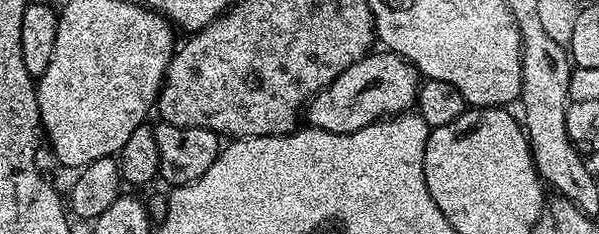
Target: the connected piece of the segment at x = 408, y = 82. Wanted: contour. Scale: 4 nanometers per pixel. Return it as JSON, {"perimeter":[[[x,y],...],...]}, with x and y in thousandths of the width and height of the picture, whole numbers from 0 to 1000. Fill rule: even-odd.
{"perimeter":[[[624,214],[601,265],[581,282],[574,316],[568,316],[546,376],[529,393],[508,466],[508,496],[516,543],[533,547],[554,573],[588,573],[616,530],[628,530],[633,513],[656,504],[683,483],[693,457],[701,372],[701,312],[683,256],[663,239],[649,214]]]}

